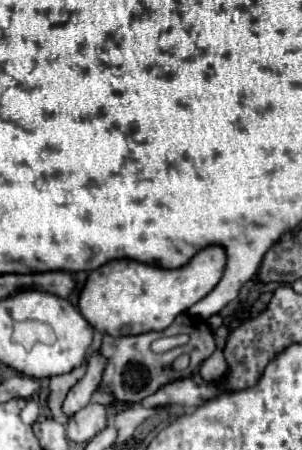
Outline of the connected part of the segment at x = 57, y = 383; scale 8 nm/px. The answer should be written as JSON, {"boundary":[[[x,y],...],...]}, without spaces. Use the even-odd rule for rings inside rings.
{"boundary":[[[81,365],[79,369],[73,369],[71,373],[65,373],[65,375],[59,375],[59,377],[51,377],[49,379],[49,395],[47,395],[47,407],[53,415],[55,421],[59,423],[65,423],[65,415],[61,411],[61,403],[63,403],[63,397],[67,395],[69,387],[75,385],[75,381],[79,381],[79,377],[83,377],[83,369],[85,365]]]}

